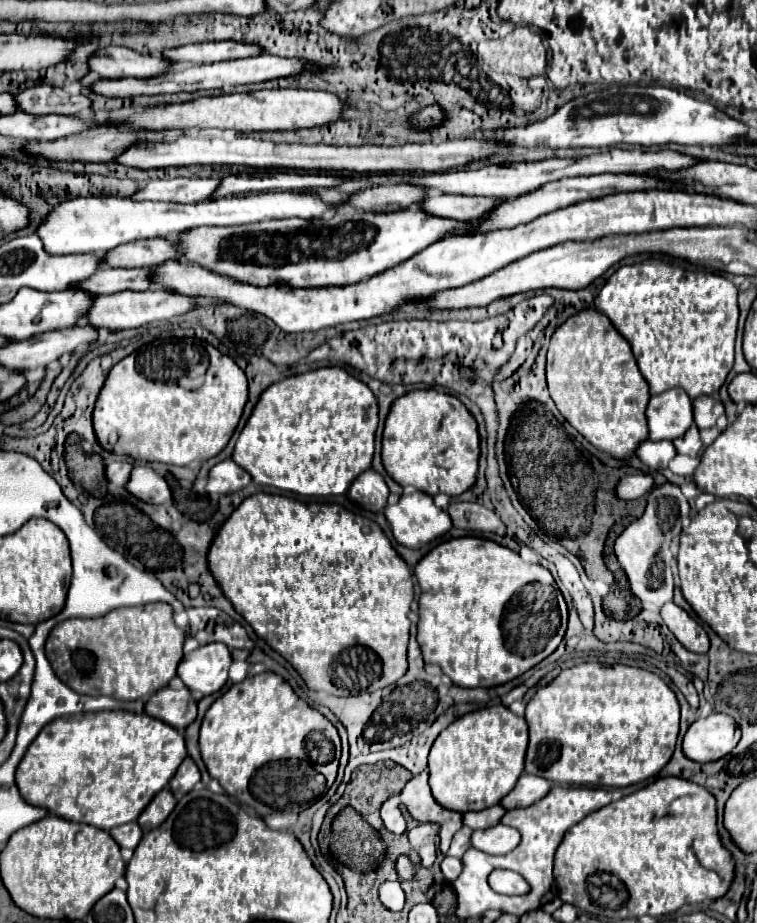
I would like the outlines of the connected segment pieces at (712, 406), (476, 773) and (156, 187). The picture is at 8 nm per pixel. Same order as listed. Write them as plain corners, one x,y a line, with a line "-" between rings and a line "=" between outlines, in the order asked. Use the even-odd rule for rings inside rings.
713,397
695,399
693,407
695,407
695,425
699,429
715,427
715,421
725,413
723,411
723,403
717,401
717,399
713,399
=
503,705
485,707
485,709
479,709
479,711
473,711
455,719
447,729
439,733
429,753
429,785
431,785
435,801
459,813
481,811
481,809
493,807
515,787
517,779
521,777
525,769
527,743
529,743
529,729
527,729
525,717
511,713
=
169,179
151,181
131,199
139,201
171,201
171,203
201,203
209,201
219,189
219,179

